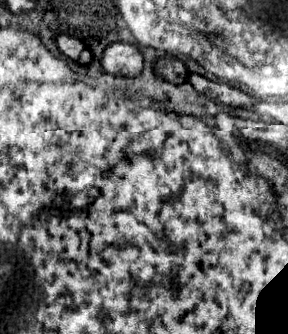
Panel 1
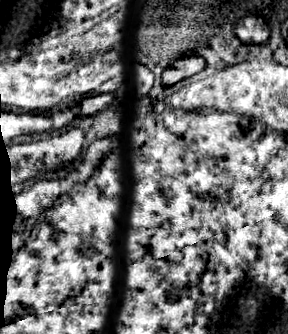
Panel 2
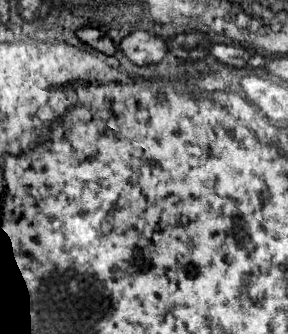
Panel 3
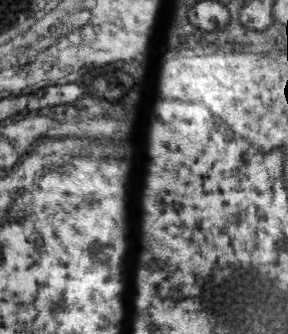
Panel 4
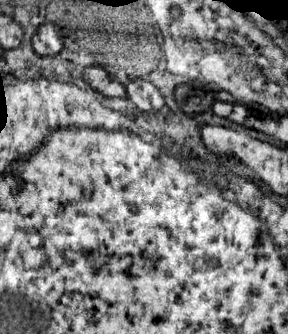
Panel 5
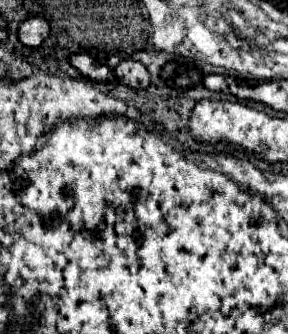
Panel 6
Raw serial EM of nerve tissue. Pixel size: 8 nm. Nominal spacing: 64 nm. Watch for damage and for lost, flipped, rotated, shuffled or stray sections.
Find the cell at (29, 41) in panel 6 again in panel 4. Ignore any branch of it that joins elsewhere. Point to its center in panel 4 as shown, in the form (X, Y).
(208, 15)

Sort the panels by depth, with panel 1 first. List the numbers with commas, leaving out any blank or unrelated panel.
1, 2, 3, 4, 5, 6

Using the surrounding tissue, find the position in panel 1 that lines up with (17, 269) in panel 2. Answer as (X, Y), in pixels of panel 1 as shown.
(287, 256)

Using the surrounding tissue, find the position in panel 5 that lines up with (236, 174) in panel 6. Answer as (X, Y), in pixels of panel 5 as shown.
(236, 204)

